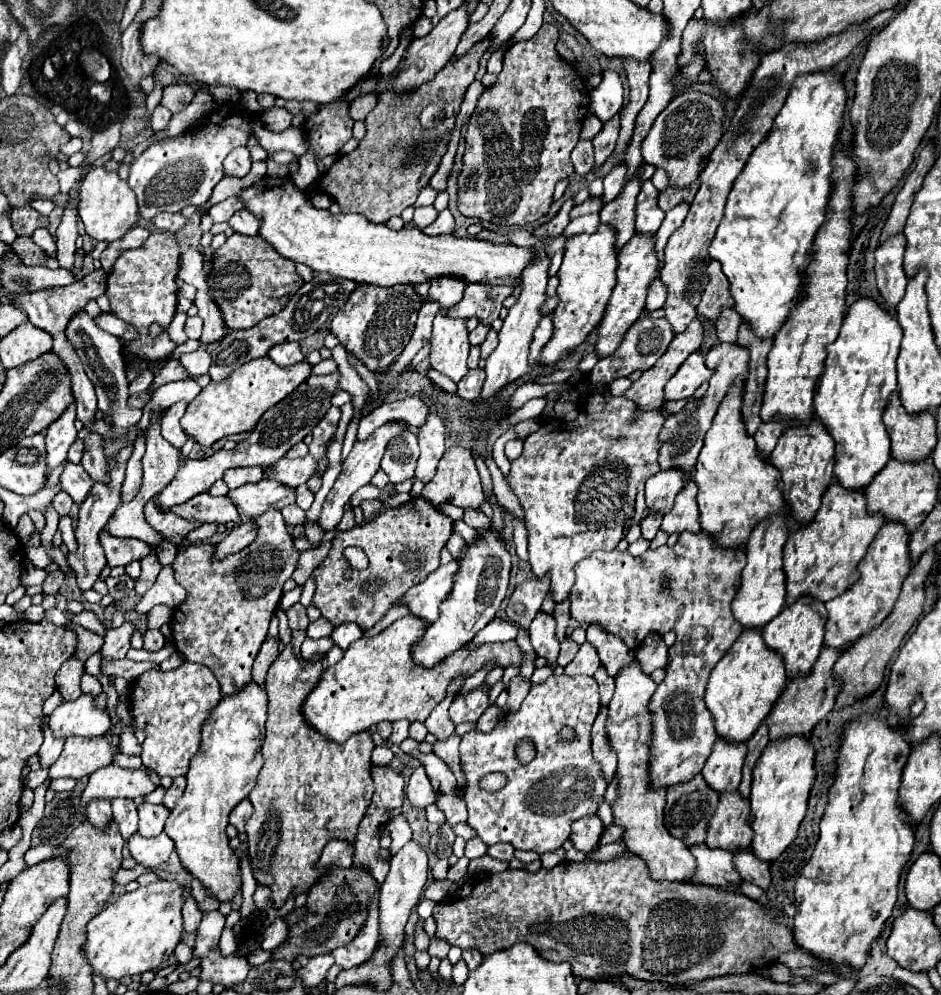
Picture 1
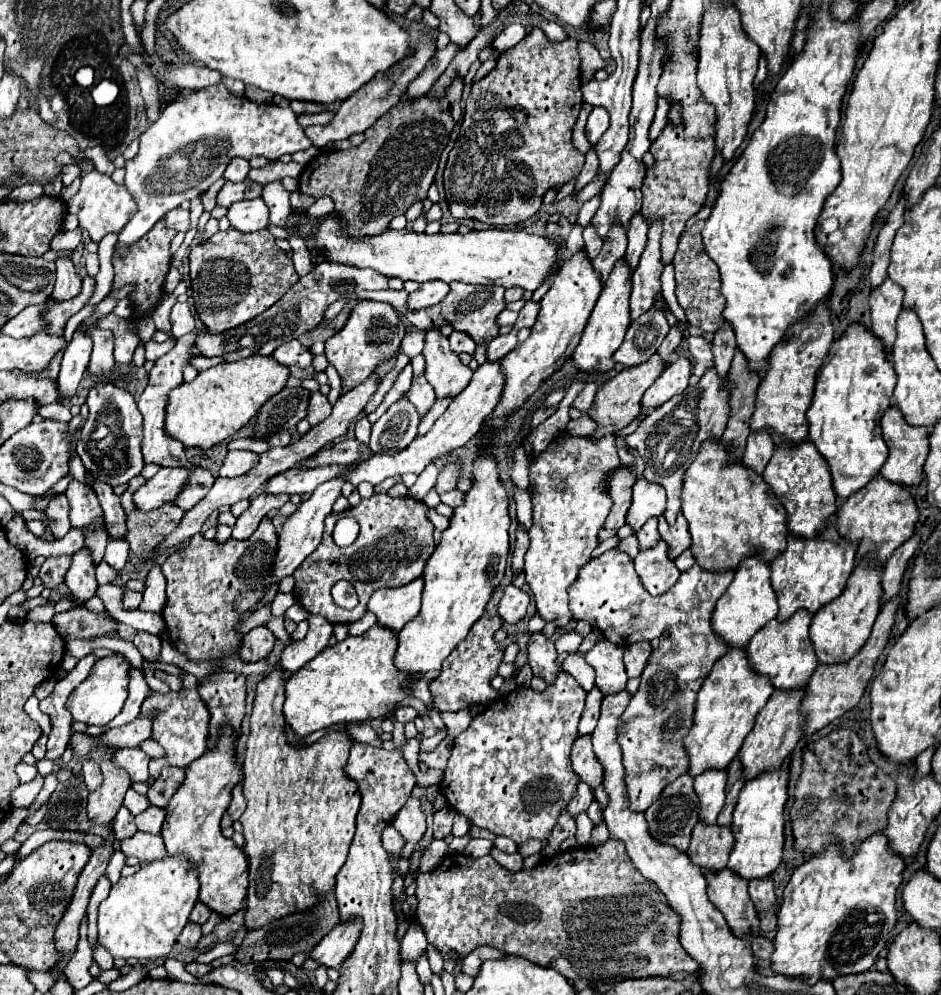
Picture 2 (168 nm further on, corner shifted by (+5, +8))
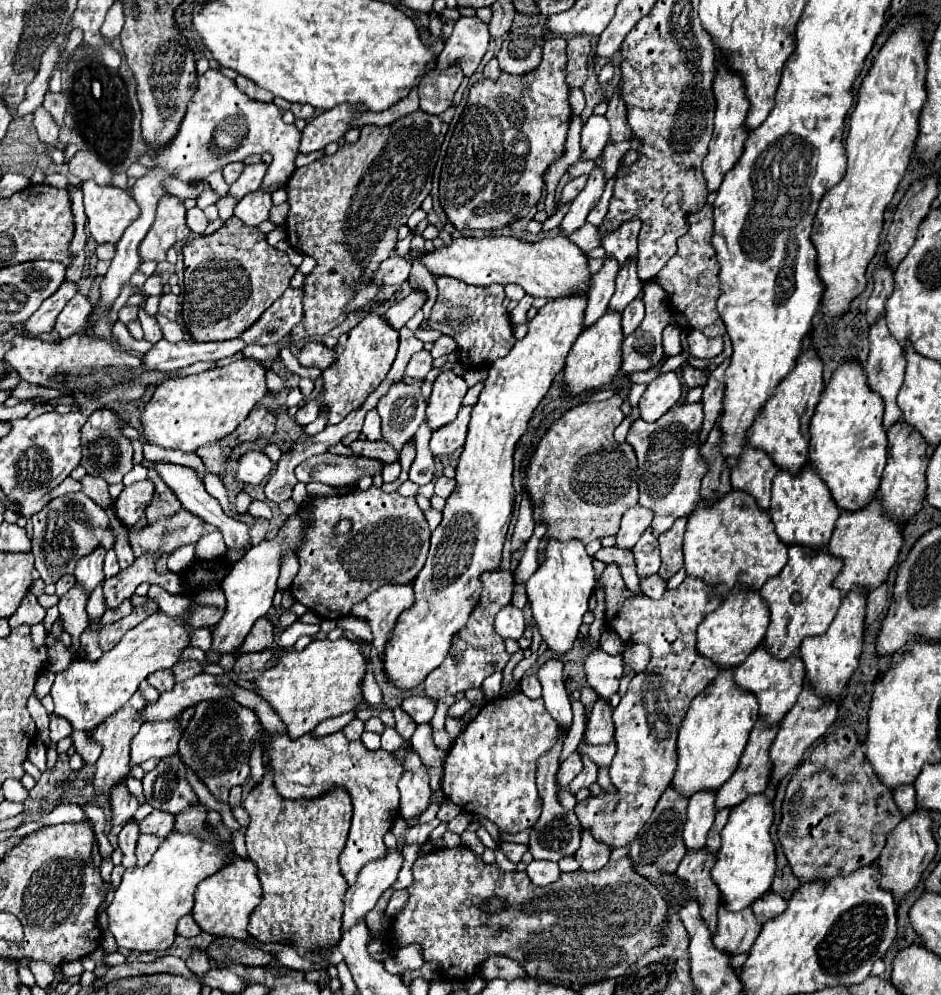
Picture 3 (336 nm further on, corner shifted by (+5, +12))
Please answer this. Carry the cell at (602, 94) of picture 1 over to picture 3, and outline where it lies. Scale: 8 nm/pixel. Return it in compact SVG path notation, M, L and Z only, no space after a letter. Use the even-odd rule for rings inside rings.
M591 115L581 131L581 159L595 159L609 143L609 121L603 115Z

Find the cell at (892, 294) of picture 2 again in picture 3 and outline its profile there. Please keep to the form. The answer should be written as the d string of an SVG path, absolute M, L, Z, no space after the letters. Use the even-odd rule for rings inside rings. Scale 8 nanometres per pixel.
M877 319L871 327L869 327L869 357L867 357L867 379L869 379L869 387L873 391L877 391L883 399L885 399L885 415L883 415L883 427L889 429L893 423L897 423L901 419L901 411L895 403L897 399L897 391L903 383L903 375L905 375L905 357L903 357L903 347L899 345L899 341L887 331L887 321Z

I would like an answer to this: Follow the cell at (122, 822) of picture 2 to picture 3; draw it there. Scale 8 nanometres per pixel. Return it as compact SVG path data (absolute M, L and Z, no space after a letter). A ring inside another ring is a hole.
M133 819L123 825L123 829L117 837L119 837L119 849L123 851L123 867L133 867L137 863L135 843L137 843L137 837L139 837L139 829L137 831L133 829Z

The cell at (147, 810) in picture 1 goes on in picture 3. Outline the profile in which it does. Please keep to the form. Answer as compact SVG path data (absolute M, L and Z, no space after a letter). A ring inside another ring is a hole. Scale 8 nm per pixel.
M153 809L145 819L139 821L139 829L141 833L151 833L157 837L167 837L173 829L173 815L165 813L165 811L157 811Z

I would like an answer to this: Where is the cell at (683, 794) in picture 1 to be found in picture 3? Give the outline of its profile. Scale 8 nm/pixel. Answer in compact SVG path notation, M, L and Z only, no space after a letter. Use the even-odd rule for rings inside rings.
M667 787L667 791L661 795L651 819L643 825L643 829L631 843L629 855L631 855L635 871L639 875L647 877L661 891L663 897L665 897L665 891L661 885L661 873L657 873L657 869L663 869L669 873L675 871L687 851L683 847L683 823L685 823L685 815L687 815L687 803L689 803L689 797L679 795L679 791L675 791L675 787Z

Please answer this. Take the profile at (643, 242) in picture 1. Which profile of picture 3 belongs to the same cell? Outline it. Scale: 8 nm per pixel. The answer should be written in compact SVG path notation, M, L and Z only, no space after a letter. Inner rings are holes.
M605 311L605 315L599 317L599 323L595 323L595 327L587 327L577 337L577 343L573 343L573 349L567 355L567 363L565 363L565 371L563 371L567 393L581 395L581 393L607 385L621 367L621 341L623 341L621 313Z

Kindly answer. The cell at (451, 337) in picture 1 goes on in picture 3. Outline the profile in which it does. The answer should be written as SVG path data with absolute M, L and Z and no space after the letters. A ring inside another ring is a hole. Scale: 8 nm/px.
M449 369L437 375L433 383L431 401L427 405L427 421L431 425L431 431L451 423L457 417L457 411L467 391L469 391L469 385L461 375L455 375Z

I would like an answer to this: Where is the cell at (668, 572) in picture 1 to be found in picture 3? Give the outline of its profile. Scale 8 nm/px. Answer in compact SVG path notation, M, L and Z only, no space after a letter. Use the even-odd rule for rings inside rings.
M615 563L605 565L597 583L605 591L607 625L617 631L625 643L645 643L651 649L649 665L631 679L627 693L613 709L617 753L609 775L619 793L589 797L575 807L581 827L591 829L595 839L605 839L605 843L615 849L635 839L651 817L661 793L671 785L677 767L677 733L681 721L691 699L721 671L711 659L697 651L697 627L707 613L719 607L721 597L717 587L703 583L703 579L685 577L685 583L677 589L667 589L661 599L649 599L643 593L627 589ZM609 835L613 841L607 841Z

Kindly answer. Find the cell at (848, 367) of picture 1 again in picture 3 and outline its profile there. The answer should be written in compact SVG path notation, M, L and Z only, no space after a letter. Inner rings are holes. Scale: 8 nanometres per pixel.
M859 361L841 363L825 387L809 427L809 461L827 483L833 501L847 511L857 511L875 497L887 461L887 435L883 431L883 399L867 387Z

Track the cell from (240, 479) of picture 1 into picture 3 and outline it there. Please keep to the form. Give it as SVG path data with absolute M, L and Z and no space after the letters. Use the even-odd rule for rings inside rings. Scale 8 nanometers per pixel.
M247 451L237 461L235 477L237 477L237 481L259 485L269 475L271 469L273 469L273 463L271 463L271 459L265 453Z

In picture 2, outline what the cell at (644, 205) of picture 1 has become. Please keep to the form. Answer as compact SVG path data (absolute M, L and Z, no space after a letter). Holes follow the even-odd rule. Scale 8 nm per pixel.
M635 215L635 219L631 219L627 239L629 239L629 245L627 245L627 251L625 251L625 261L627 261L627 265L633 273L635 267L639 265L641 253L643 253L645 243L647 243L647 221L641 215Z

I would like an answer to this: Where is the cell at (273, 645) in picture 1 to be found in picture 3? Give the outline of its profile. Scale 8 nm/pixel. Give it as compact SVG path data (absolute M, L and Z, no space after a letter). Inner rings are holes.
M261 617L257 623L251 627L247 639L241 645L241 653L257 653L257 651L267 651L273 647L273 625L269 619Z

